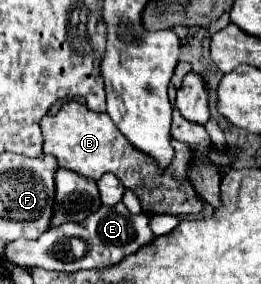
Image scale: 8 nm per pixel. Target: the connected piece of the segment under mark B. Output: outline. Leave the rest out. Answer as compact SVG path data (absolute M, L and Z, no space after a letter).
M68 101L62 109L50 117L46 115L40 123L44 135L44 153L50 153L58 159L58 165L70 169L74 173L86 175L88 179L98 181L104 173L114 173L122 185L140 199L142 209L150 215L156 213L170 213L170 215L184 215L184 213L202 213L204 199L190 183L188 171L194 161L194 149L178 139L172 139L174 159L168 167L160 167L156 159L132 147L132 143L122 137L118 127L114 127L112 119L106 113L92 113L78 101Z

